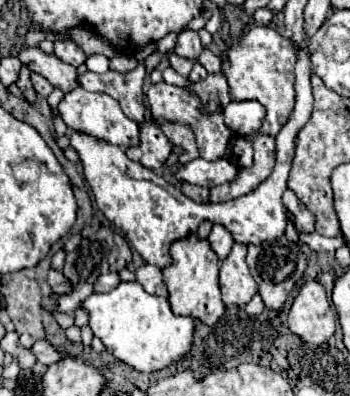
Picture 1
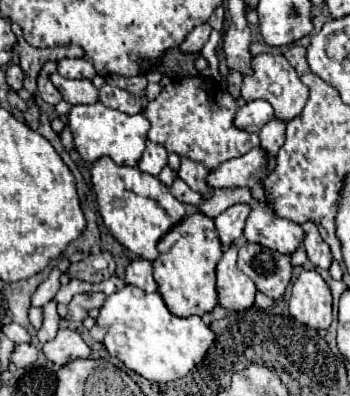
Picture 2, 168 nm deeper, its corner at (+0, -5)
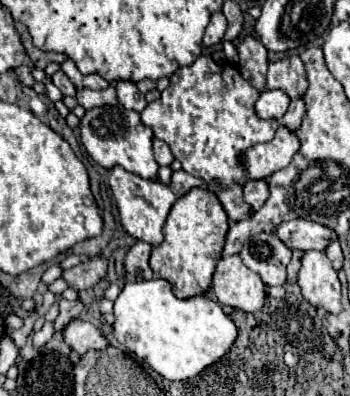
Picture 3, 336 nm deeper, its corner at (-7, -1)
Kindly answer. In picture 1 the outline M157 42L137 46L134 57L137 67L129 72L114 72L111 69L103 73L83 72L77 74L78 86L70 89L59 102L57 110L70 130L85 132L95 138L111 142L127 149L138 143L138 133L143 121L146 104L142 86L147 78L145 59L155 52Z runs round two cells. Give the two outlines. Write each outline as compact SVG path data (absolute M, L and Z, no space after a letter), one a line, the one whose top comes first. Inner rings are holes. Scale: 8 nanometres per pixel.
M149 42L137 46L134 57L137 67L129 72L114 72L111 69L103 73L83 72L77 74L78 86L91 92L104 92L118 102L125 116L141 125L145 114L146 104L142 86L147 78L145 59L155 52L157 42Z
M76 86L76 88L70 89L69 92L65 93L63 99L59 102L57 110L59 110L60 117L70 130L85 132L85 134L95 136L95 138L121 146L123 149L138 143L140 125L125 116L118 102L111 98L109 94L91 92L84 90L81 86Z

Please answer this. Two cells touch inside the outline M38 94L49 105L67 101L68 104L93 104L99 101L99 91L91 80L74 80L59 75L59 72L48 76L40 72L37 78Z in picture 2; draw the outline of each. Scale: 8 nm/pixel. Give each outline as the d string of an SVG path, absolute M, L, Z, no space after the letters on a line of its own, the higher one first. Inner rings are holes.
M40 72L37 78L38 94L43 101L46 101L49 105L57 105L57 103L63 100L63 96L56 89L56 85L53 85L49 76Z
M59 72L52 73L49 76L53 85L63 96L68 104L93 104L99 101L99 91L91 80L74 80L59 75Z

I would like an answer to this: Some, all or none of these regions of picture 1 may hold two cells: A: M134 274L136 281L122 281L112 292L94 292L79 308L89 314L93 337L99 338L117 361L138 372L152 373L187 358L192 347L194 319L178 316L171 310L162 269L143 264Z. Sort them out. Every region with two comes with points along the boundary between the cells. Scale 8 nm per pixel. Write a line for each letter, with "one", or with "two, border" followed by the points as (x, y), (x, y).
A: two, border (135, 281), (149, 293), (167, 298)

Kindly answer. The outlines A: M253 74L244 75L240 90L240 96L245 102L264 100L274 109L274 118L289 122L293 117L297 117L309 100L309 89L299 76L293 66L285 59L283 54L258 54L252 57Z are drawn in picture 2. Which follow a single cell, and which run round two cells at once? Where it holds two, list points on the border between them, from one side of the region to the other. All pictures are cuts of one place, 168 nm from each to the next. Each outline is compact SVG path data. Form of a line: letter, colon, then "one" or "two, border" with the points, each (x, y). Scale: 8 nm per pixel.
A: one

